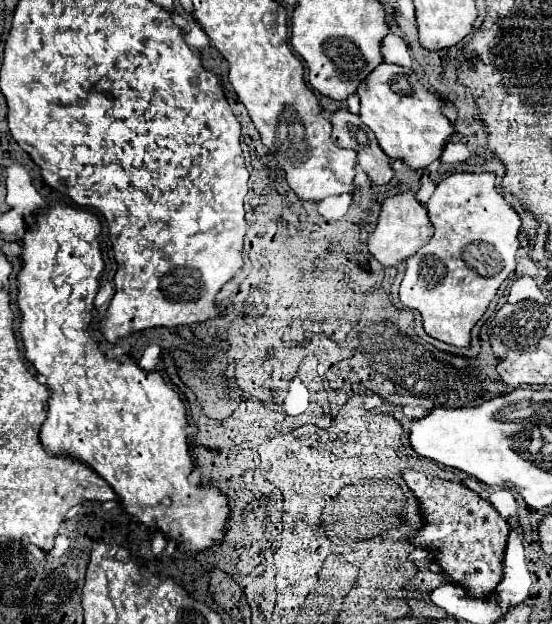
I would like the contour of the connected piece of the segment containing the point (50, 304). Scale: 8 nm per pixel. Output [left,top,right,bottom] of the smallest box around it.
[18,203,230,557]

